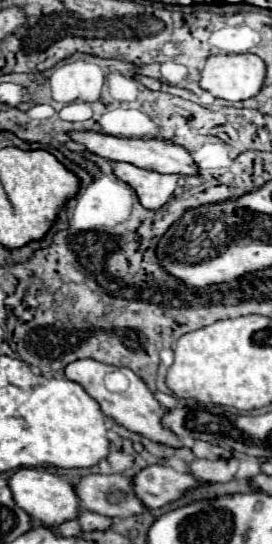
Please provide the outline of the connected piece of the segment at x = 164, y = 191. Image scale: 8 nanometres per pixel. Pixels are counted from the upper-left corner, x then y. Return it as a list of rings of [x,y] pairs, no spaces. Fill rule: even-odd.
[[[116,162],[112,170],[116,178],[134,188],[140,204],[148,210],[162,208],[174,196],[174,190],[178,186],[176,174],[158,174],[152,170],[130,166],[126,162]]]

